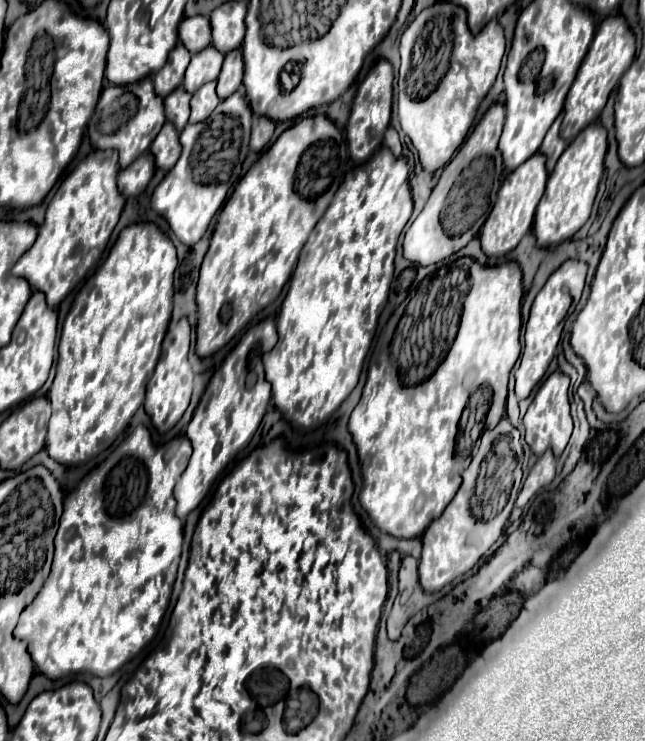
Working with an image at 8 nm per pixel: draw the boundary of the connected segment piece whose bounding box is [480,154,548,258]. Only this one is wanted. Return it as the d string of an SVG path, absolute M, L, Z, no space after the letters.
M534 154L530 160L526 160L522 166L518 166L504 180L502 188L498 190L496 204L494 204L494 208L492 208L492 212L490 212L486 224L482 226L482 232L480 232L480 242L482 242L482 250L486 256L490 256L490 258L506 256L510 250L514 250L518 246L522 236L532 230L534 210L536 210L536 206L544 194L546 180L548 180L544 160L546 158L542 154Z

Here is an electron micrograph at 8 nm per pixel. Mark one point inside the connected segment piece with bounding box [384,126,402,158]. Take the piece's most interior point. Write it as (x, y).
(391, 140)

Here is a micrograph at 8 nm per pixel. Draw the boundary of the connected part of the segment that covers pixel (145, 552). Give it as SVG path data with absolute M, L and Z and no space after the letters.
M138 426L106 458L106 462L94 468L64 500L52 572L34 602L22 612L14 630L14 638L28 644L28 652L40 674L50 680L84 670L94 676L110 676L154 638L168 608L172 584L176 580L176 566L182 554L182 522L174 512L176 500L172 490L188 466L190 454L192 446L188 438L180 436L162 448L156 448L148 430Z

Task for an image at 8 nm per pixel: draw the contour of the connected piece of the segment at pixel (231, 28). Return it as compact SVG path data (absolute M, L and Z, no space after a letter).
M226 2L220 8L216 8L210 16L210 28L212 28L212 46L228 54L230 50L236 50L242 46L246 26L246 2Z

